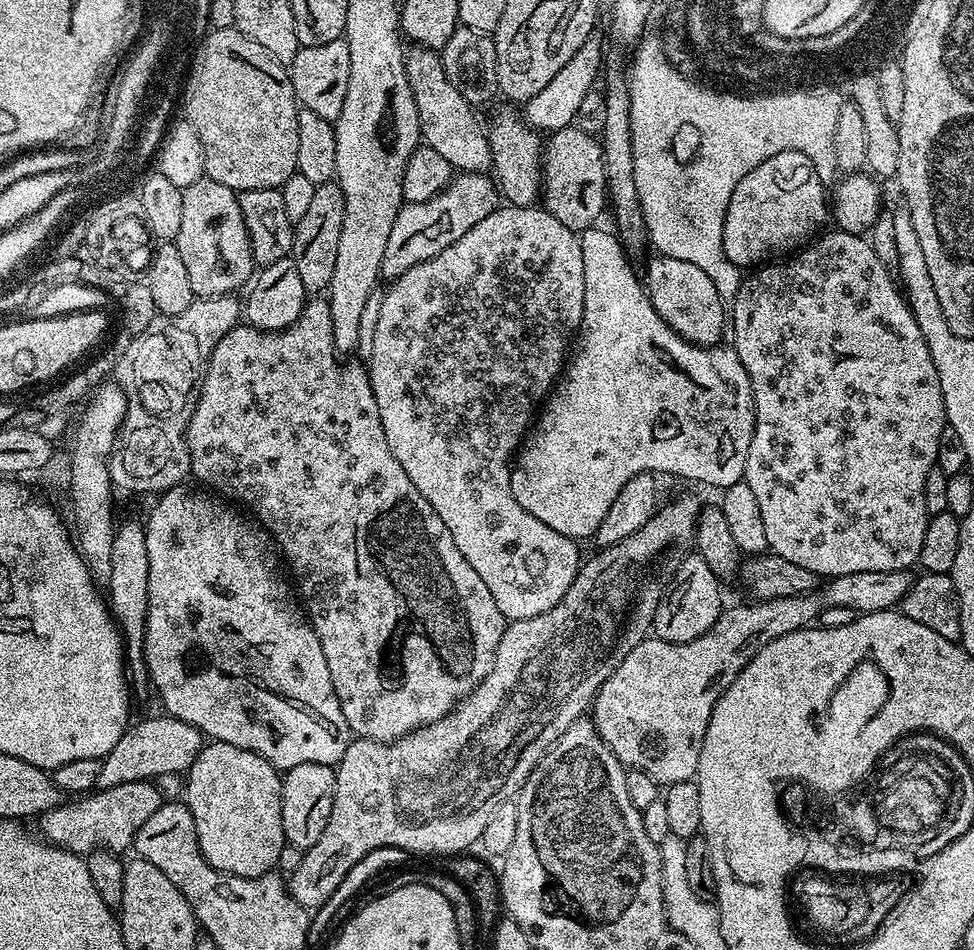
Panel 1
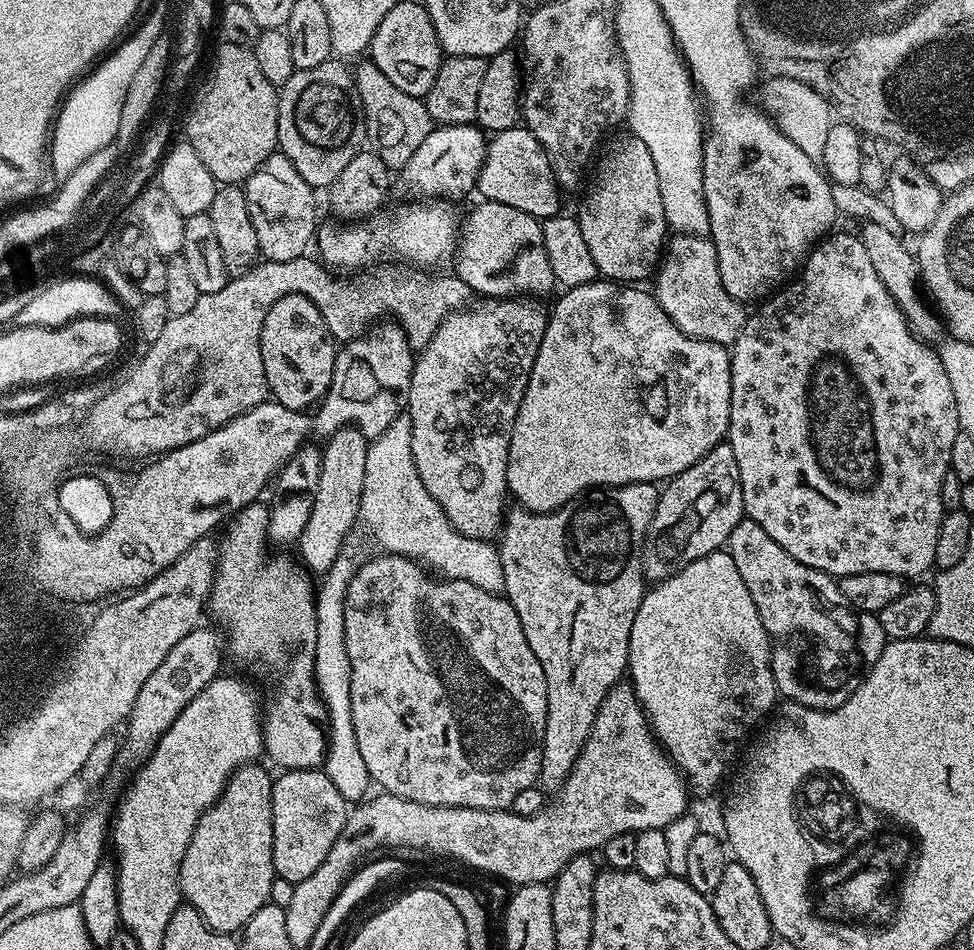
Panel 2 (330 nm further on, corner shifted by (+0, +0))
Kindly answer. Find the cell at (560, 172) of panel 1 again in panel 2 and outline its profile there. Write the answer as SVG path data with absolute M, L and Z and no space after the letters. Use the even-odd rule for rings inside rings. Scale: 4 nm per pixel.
M523 126L497 132L488 140L486 158L476 180L476 188L483 199L502 202L502 206L514 206L514 210L522 210L541 222L561 211L562 192L552 173L550 158L538 138L534 138L531 130Z

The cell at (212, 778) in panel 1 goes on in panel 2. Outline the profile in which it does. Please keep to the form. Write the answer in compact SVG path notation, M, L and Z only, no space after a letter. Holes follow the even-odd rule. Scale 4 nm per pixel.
M259 763L243 764L228 779L220 797L202 814L198 826L194 826L194 834L190 838L190 846L186 846L186 854L180 867L180 895L187 907L198 910L202 918L216 932L236 934L245 924L258 914L262 905L269 903L272 892L272 880L277 879L274 870L274 826L272 825L272 781L273 773L259 768Z

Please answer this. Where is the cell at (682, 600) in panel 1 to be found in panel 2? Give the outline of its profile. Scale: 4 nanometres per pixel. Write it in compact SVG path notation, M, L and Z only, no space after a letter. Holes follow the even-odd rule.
M727 550L698 558L698 562L690 562L678 574L653 583L645 591L638 614L634 614L634 626L630 626L626 672L632 675L632 690L652 726L653 736L676 765L676 771L695 795L710 795L727 774L744 735L778 704L770 637Z

